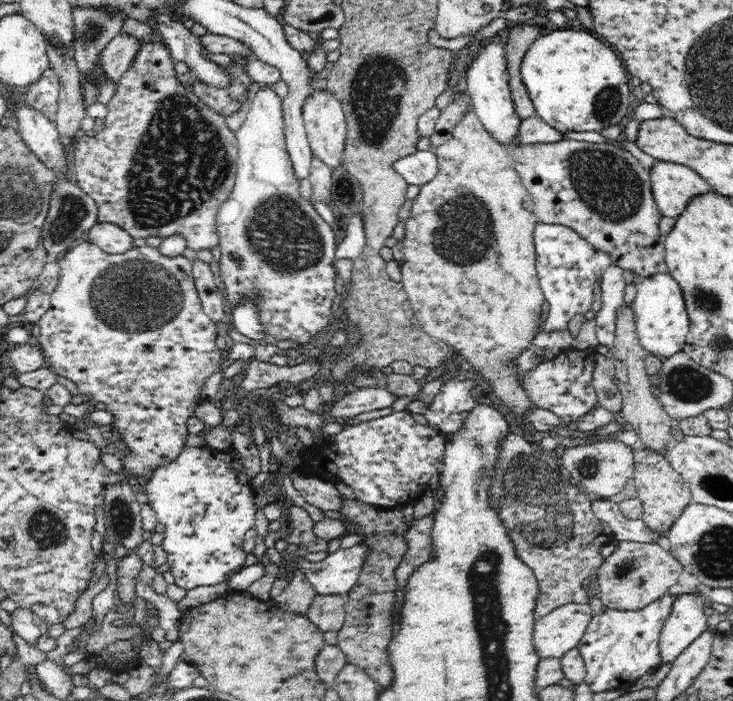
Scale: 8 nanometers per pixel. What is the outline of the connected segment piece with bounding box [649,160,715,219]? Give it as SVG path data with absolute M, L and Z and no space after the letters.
M656 160L649 172L654 200L668 218L677 219L694 196L715 192L706 180L683 165Z

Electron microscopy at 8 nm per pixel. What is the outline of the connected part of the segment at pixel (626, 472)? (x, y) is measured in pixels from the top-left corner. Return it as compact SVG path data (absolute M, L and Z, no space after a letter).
M614 439L578 445L566 448L561 454L560 463L569 472L568 476L571 480L585 493L606 499L623 492L627 481L632 479L635 468L634 447Z

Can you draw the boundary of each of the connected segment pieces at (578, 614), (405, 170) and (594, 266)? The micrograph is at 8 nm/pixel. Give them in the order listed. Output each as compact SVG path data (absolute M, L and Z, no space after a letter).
M568 603L538 618L532 640L540 658L560 659L578 647L592 618L588 603Z
M417 149L414 154L396 160L394 171L398 172L409 185L421 187L432 181L438 173L439 163L435 153Z
M538 222L533 237L539 287L550 306L541 331L561 331L567 328L568 321L576 314L584 315L591 310L594 283L613 262L607 252L596 249L567 226Z

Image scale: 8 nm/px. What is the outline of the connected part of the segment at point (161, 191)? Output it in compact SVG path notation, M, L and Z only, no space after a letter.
M159 43L143 44L130 69L124 72L121 80L116 83L116 93L107 105L108 115L104 118L103 131L97 132L95 136L87 136L81 133L76 138L74 157L71 160L71 175L74 182L80 185L80 189L84 190L90 198L96 201L96 205L98 205L98 223L114 223L126 230L134 240L136 238L148 238L148 236L166 238L178 234L186 239L187 246L192 250L211 249L219 243L216 223L219 206L230 196L236 180L237 138L235 132L226 124L226 117L214 113L214 111L206 107L206 103L202 103L202 100L192 93L190 87L187 86L186 80L180 78L175 72L172 61L168 46L162 46Z

